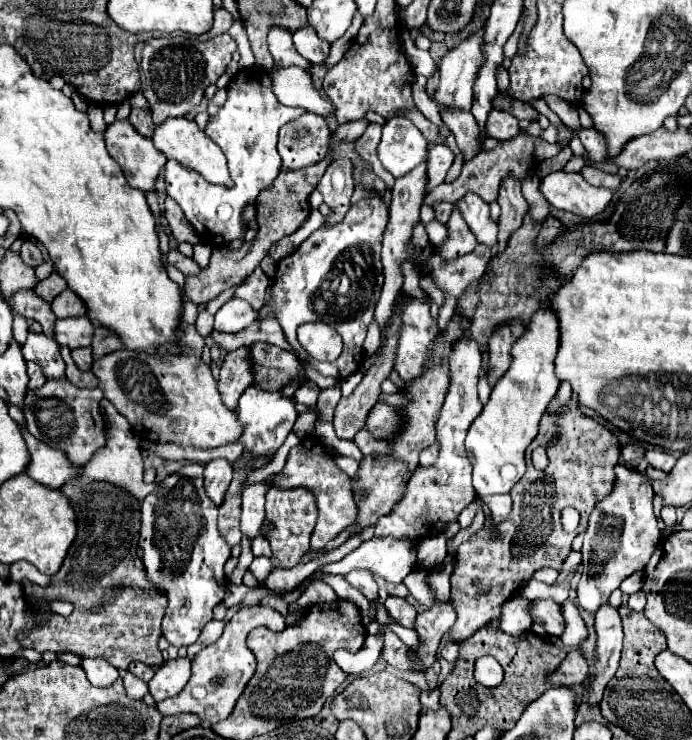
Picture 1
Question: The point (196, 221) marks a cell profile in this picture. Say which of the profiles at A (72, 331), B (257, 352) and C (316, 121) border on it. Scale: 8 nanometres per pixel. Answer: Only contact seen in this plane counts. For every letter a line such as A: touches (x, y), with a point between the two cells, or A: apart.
A: apart
B: apart
C: touches (278, 137)

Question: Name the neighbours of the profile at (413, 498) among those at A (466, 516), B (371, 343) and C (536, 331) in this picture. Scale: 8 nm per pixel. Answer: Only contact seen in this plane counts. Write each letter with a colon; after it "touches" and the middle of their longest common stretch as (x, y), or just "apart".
A: touches (464, 508)
B: apart
C: touches (467, 452)

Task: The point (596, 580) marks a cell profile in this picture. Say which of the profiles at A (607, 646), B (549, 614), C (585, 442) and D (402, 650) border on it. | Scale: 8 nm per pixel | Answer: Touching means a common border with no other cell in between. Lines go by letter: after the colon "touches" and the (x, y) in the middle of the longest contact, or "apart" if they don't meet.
A: touches (600, 606)
B: apart
C: touches (607, 495)
D: apart

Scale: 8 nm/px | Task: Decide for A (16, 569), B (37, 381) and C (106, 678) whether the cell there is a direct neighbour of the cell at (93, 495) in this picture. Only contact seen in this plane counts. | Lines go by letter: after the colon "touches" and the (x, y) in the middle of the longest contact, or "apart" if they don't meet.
A: touches (37, 583)
B: apart
C: touches (104, 658)

